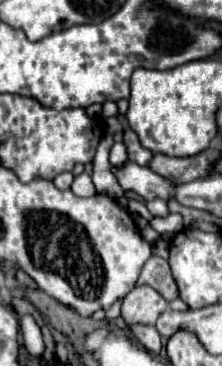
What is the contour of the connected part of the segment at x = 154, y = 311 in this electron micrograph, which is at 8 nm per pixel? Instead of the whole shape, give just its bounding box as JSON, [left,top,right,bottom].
[121,286,169,326]

